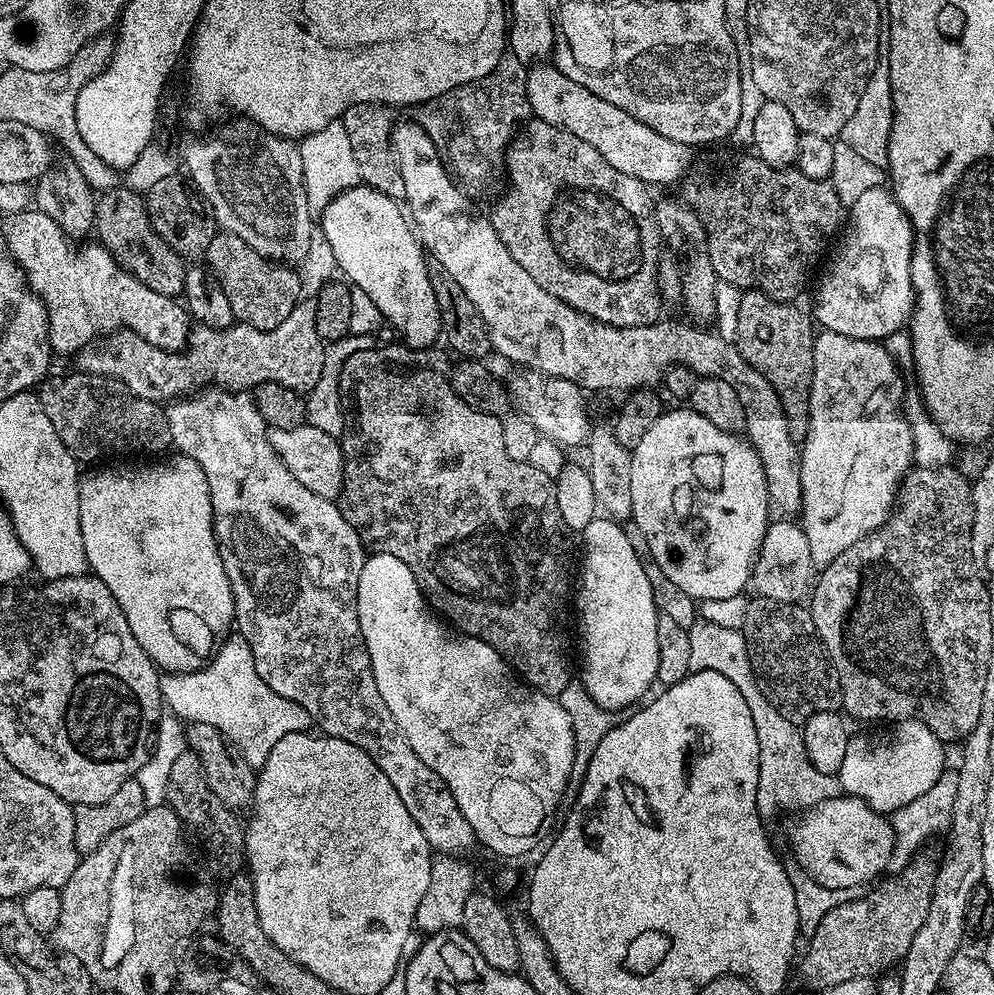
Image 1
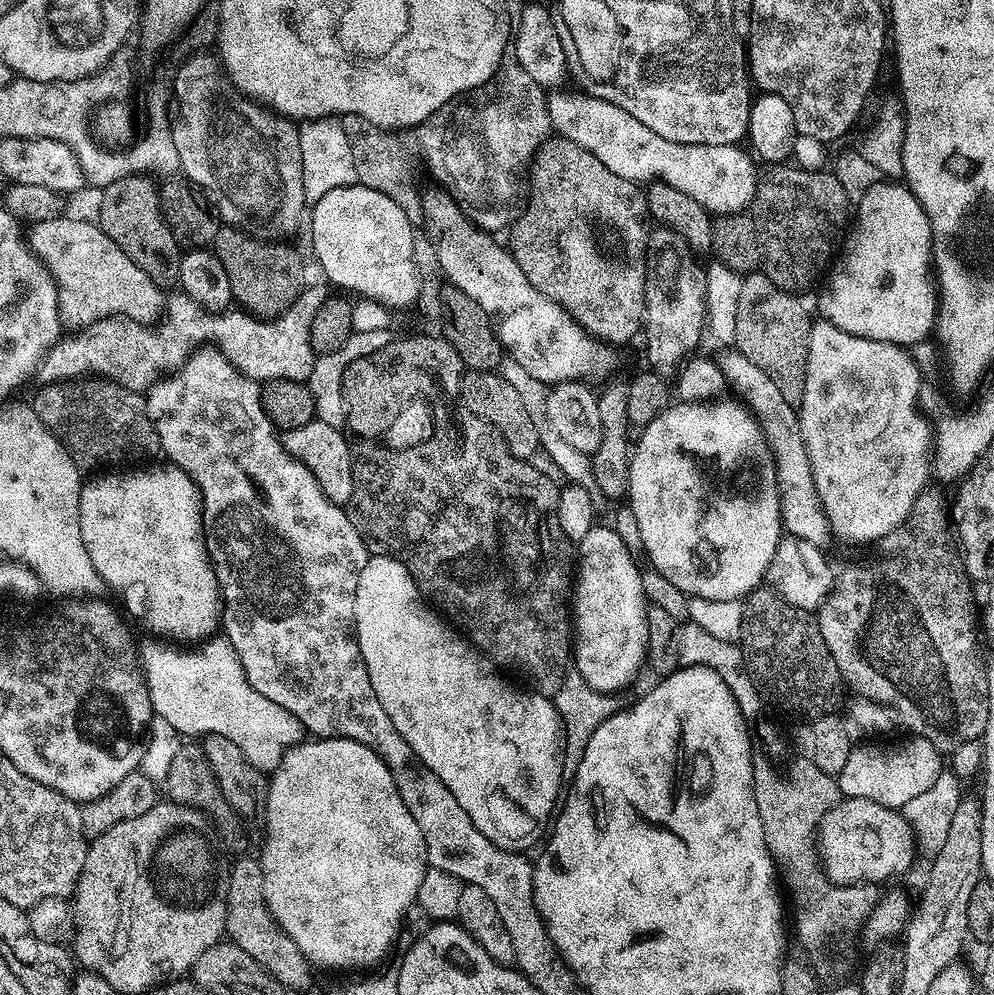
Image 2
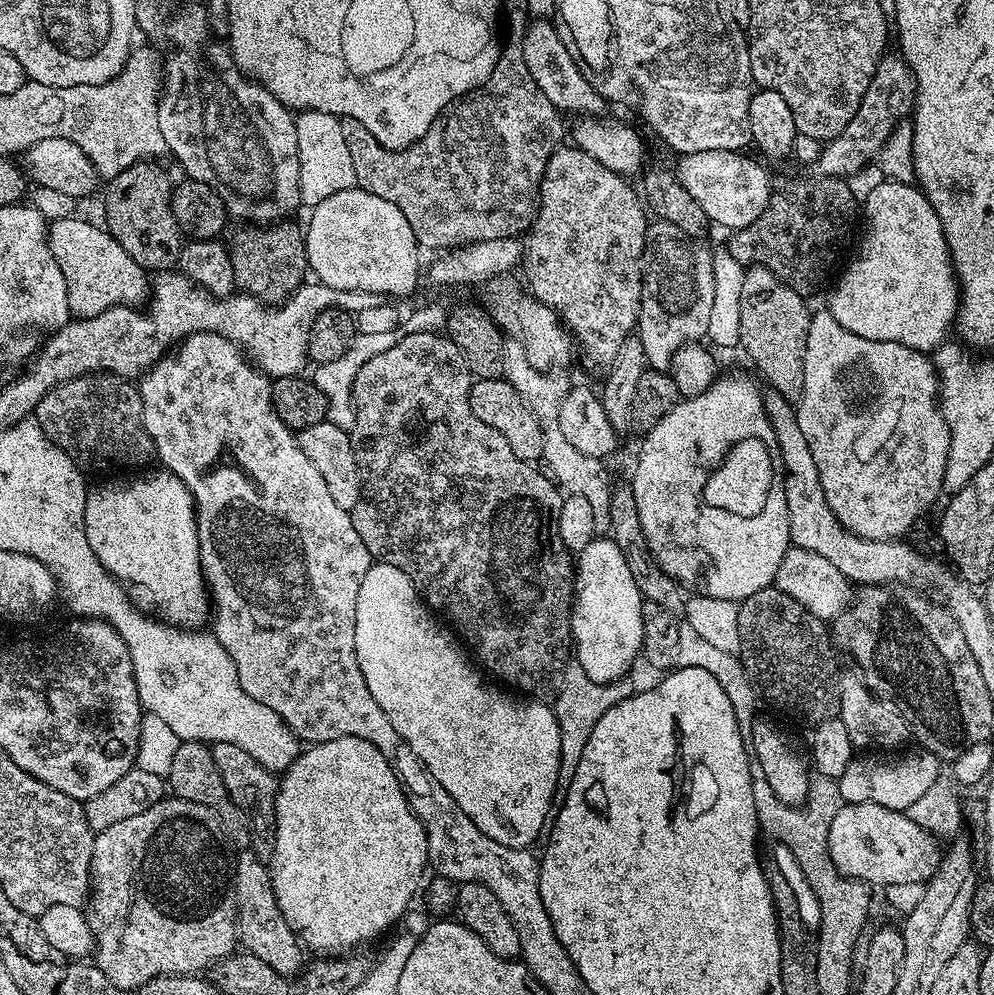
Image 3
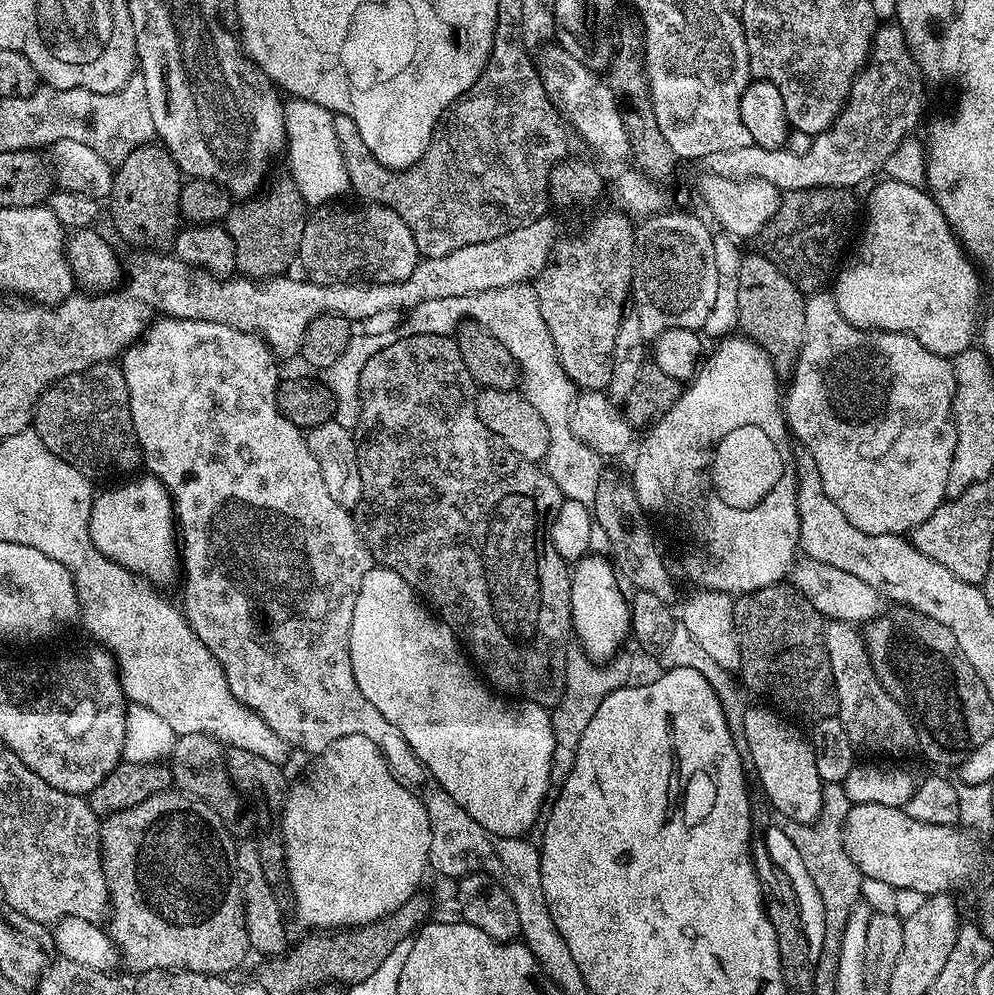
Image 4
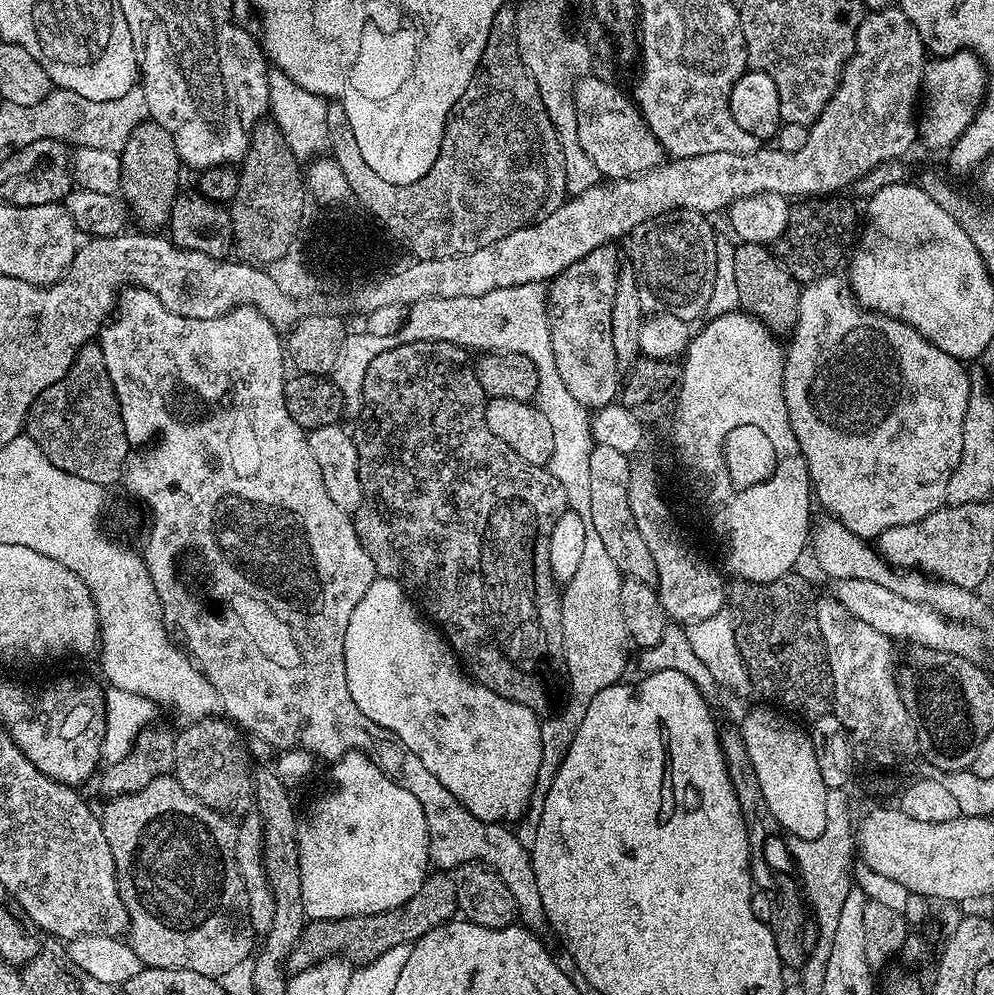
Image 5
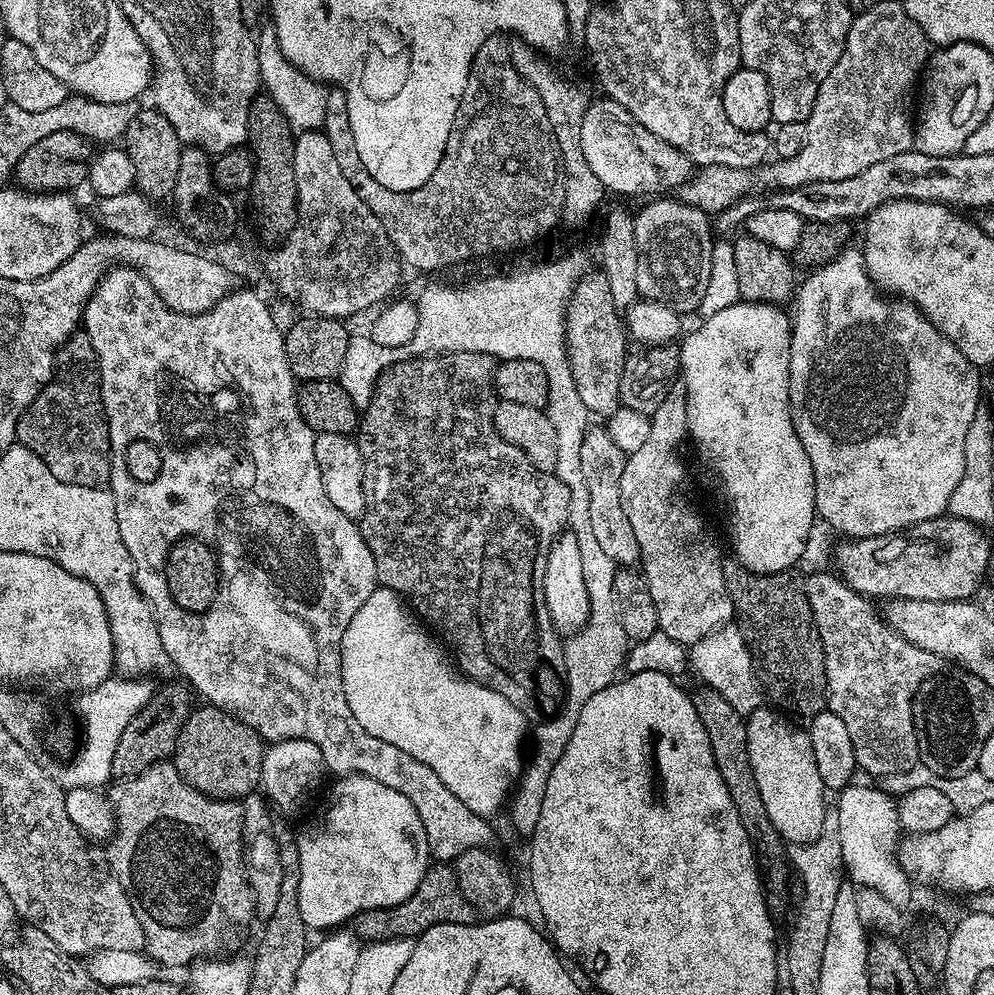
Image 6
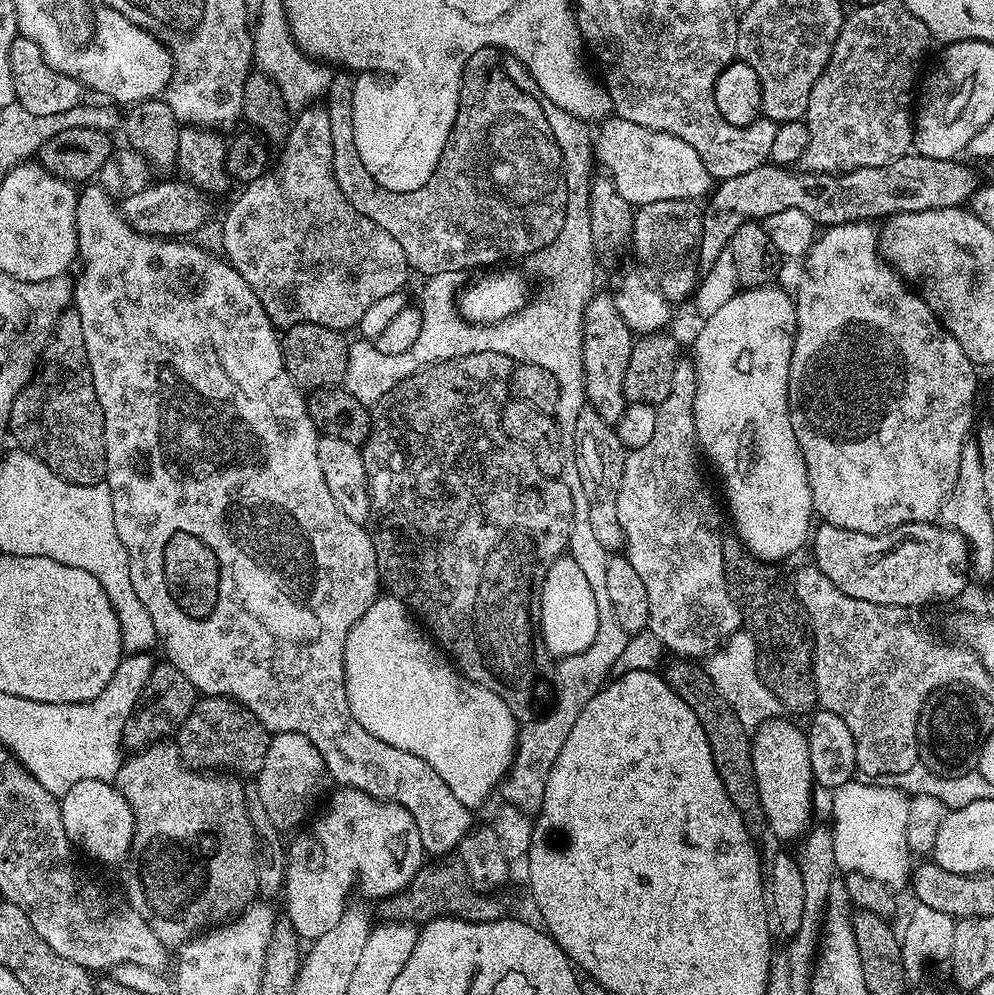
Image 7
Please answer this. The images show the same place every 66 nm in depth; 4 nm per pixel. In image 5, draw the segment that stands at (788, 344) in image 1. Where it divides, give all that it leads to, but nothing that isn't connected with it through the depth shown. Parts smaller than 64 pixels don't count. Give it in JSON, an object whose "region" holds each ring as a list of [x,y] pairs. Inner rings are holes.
{"region":[[[736,244],[734,278],[738,282],[740,308],[761,320],[773,334],[791,333],[798,318],[798,302],[802,285],[784,269],[780,257],[766,244]]]}

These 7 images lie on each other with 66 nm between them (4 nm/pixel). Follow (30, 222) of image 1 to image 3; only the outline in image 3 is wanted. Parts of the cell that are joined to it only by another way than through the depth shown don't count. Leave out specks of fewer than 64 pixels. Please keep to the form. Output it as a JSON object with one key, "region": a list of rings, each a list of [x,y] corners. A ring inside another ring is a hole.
{"region":[[[76,216],[53,220],[48,224],[48,245],[58,270],[66,278],[68,311],[73,317],[97,316],[114,306],[140,306],[150,296],[150,276],[99,223],[91,224]]]}

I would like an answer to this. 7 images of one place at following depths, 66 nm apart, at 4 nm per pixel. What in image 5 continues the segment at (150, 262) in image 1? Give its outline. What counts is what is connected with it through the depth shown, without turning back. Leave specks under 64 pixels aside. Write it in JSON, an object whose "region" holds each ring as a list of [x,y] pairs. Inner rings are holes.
{"region":[[[150,118],[138,125],[130,134],[126,146],[119,152],[122,178],[120,192],[129,213],[141,229],[160,230],[168,223],[174,210],[176,197],[182,191],[180,168],[182,161],[174,146],[174,138]]]}

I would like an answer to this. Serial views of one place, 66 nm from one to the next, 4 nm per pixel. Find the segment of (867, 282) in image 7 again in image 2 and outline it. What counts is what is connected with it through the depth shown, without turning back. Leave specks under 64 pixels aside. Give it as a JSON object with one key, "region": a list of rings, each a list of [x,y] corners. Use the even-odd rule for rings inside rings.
{"region":[[[823,318],[813,323],[808,339],[806,390],[798,415],[814,470],[814,486],[835,539],[837,536],[852,544],[879,542],[912,513],[914,502],[929,487],[932,432],[929,421],[918,411],[921,383],[921,369],[907,347],[846,334],[846,330],[838,330]]]}

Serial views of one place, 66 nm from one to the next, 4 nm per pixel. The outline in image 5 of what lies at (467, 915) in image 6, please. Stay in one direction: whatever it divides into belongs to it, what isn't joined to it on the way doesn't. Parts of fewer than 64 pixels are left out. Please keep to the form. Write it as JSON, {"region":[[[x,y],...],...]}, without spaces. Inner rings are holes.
{"region":[[[433,871],[422,882],[418,894],[394,910],[378,914],[358,914],[337,920],[308,920],[302,930],[302,938],[290,954],[286,965],[289,973],[295,974],[314,966],[332,956],[341,957],[353,965],[368,964],[378,954],[386,954],[393,946],[413,945],[430,930],[440,924],[447,924],[457,915],[456,881],[447,871]]]}

